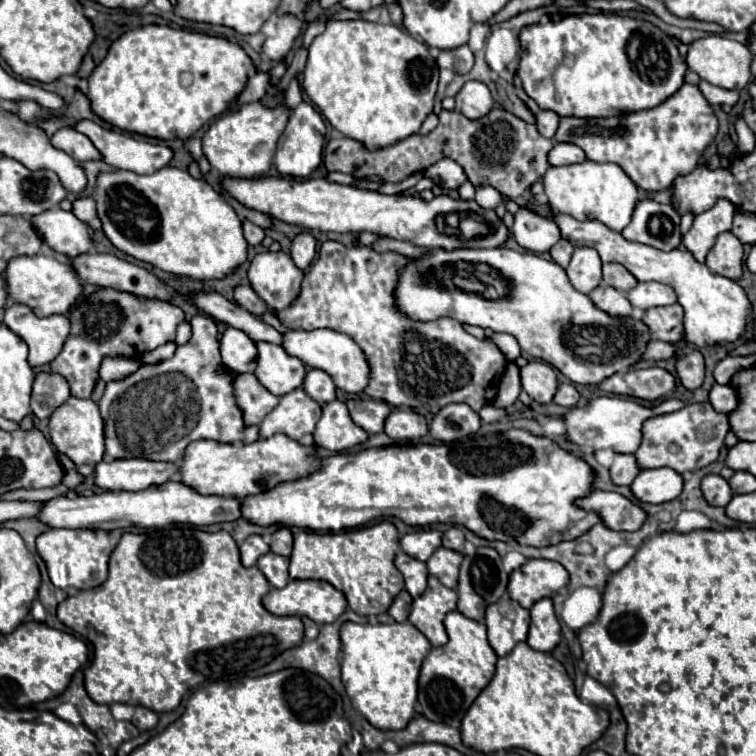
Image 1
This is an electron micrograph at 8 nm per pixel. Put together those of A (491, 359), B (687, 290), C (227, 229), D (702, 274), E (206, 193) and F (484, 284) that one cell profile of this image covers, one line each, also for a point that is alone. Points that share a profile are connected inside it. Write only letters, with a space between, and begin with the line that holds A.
A
B D
C E
F

